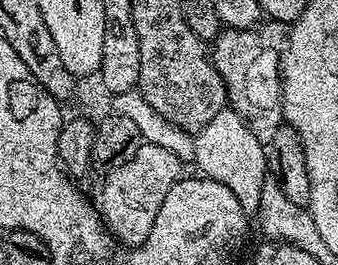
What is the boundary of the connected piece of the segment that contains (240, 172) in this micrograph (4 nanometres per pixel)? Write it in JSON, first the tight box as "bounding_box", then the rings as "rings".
{"bounding_box":[194,108,268,215],"rings":[[[232,108],[221,109],[208,123],[208,127],[196,134],[194,141],[194,161],[198,164],[197,172],[203,177],[210,177],[216,183],[224,183],[232,195],[236,195],[236,203],[247,215],[254,215],[260,207],[260,193],[268,180],[266,167],[266,151],[256,139],[256,135],[243,119]]]}

